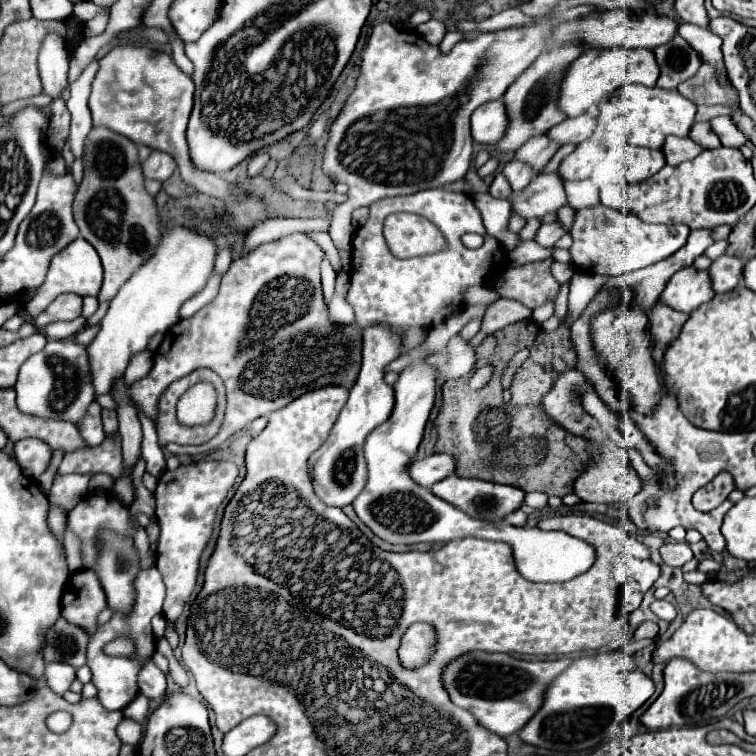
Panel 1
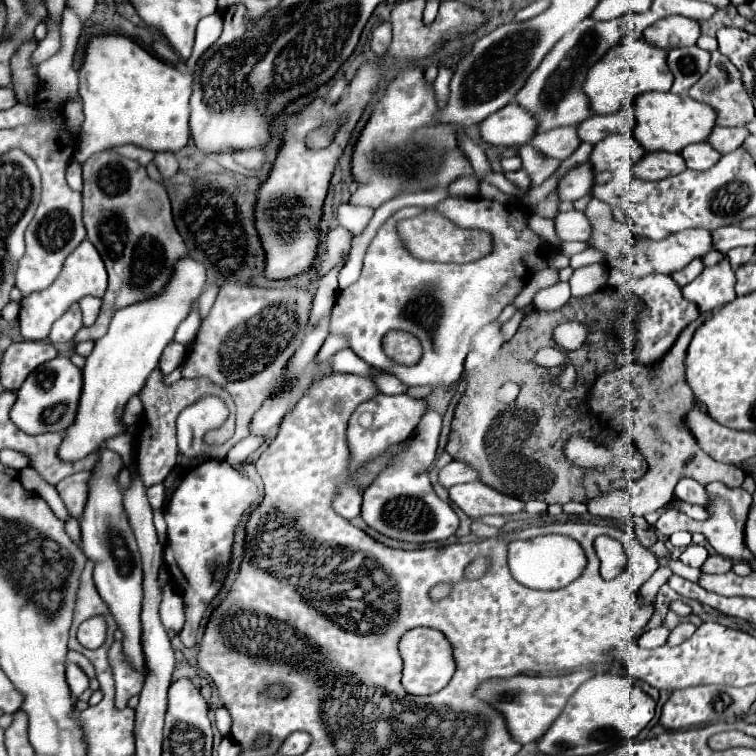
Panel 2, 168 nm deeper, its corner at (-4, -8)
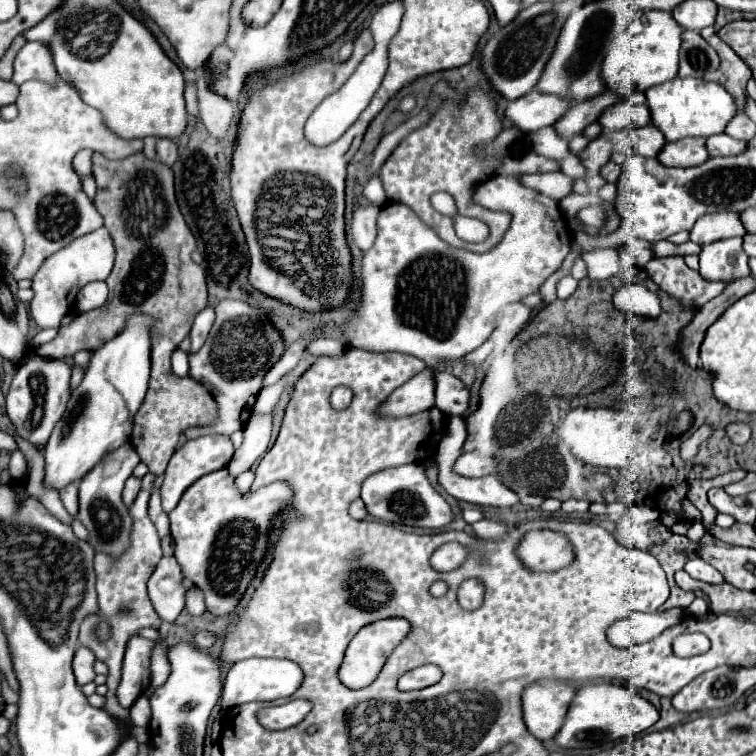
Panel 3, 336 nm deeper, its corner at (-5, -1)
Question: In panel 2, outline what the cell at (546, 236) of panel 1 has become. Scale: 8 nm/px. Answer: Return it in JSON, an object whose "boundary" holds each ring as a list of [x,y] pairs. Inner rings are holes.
{"boundary":[[[567,211],[567,213],[559,213],[555,217],[555,233],[561,243],[587,241],[591,235],[591,225],[583,213]]]}

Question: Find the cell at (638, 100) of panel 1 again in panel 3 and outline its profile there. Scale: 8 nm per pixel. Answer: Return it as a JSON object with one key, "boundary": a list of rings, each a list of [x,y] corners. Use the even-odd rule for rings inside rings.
{"boundary":[[[674,78],[670,82],[648,88],[644,94],[648,98],[652,122],[666,136],[668,142],[688,136],[708,138],[712,134],[722,134],[726,124],[738,112],[732,94],[728,94],[724,86],[720,86],[718,82],[706,82],[702,78]]]}

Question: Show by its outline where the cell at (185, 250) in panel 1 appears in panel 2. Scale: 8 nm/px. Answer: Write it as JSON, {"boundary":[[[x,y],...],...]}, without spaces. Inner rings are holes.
{"boundary":[[[191,255],[181,257],[175,261],[175,269],[171,271],[171,277],[159,297],[141,301],[139,305],[123,307],[113,315],[107,335],[95,341],[95,347],[83,367],[83,393],[79,399],[79,411],[75,423],[65,431],[65,439],[59,447],[59,457],[63,461],[81,459],[101,447],[107,437],[123,433],[121,413],[125,403],[131,395],[143,389],[151,371],[157,369],[159,357],[163,349],[173,343],[179,323],[197,305],[197,299],[205,289],[205,281],[207,271],[203,265],[199,265],[199,261],[195,261]]]}

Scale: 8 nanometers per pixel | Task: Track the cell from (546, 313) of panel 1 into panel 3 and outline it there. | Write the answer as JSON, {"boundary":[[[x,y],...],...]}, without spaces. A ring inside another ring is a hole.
{"boundary":[[[572,276],[562,278],[562,280],[558,282],[558,298],[568,298],[568,296],[572,296],[574,290],[576,290],[576,286],[578,286],[578,280],[576,280],[576,278],[572,278]]]}

